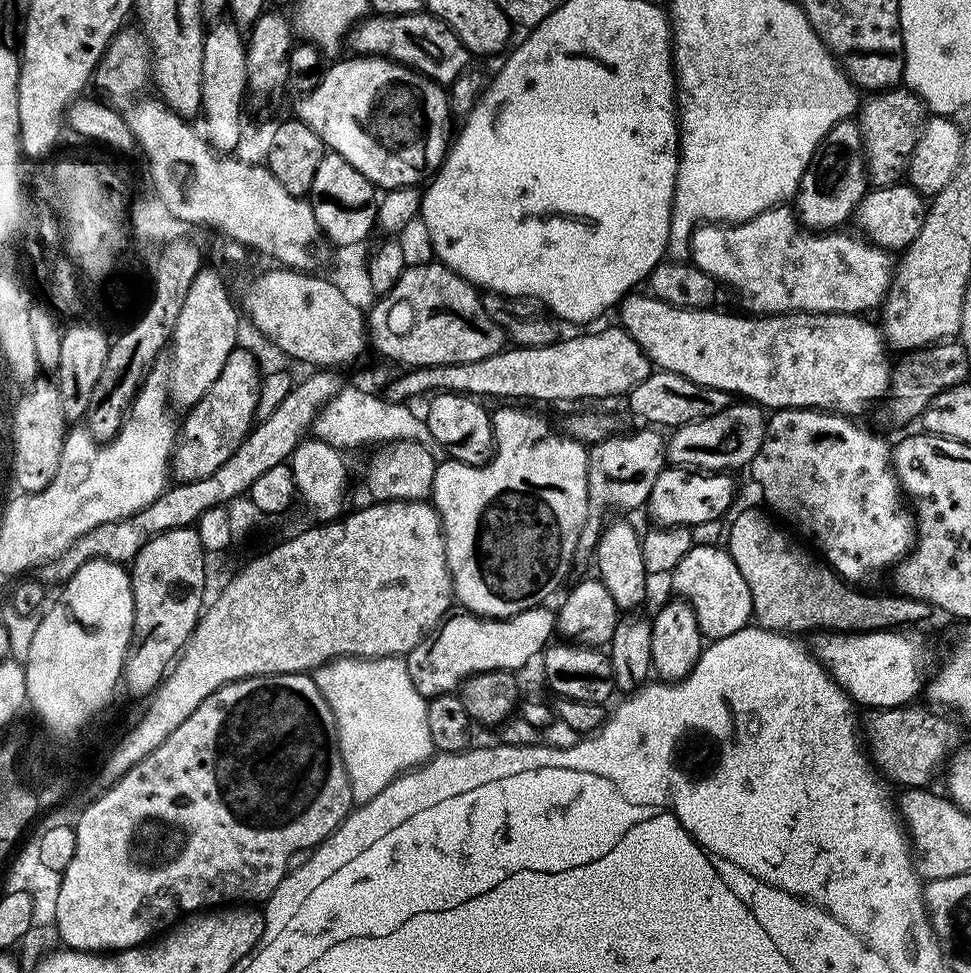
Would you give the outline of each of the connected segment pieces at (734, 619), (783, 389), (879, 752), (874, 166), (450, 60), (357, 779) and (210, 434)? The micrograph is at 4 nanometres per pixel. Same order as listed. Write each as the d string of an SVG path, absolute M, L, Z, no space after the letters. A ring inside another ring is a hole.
M693 543L692 549L686 554L686 558L682 558L682 562L678 562L676 569L670 573L670 580L672 580L673 590L676 591L673 593L677 597L698 606L699 615L702 617L702 632L705 637L721 640L738 630L749 627L751 620L748 619L753 619L754 616L752 591L746 578L742 578L742 570L738 570L738 566L731 554L728 553L727 547L715 548L712 544Z
M644 292L629 293L618 306L621 327L640 345L641 350L657 369L682 374L683 377L690 378L692 382L697 382L702 386L710 386L714 390L722 390L733 397L743 398L745 401L753 404L759 404L765 410L813 408L823 409L826 412L856 414L854 412L862 411L867 404L872 404L875 400L880 399L883 401L889 395L893 370L890 360L888 364L889 349L886 347L883 331L877 325L875 328L870 321L864 320L868 318L861 318L859 315L846 312L785 312L783 314L743 314L744 316L731 316L728 312L718 312L717 310L716 308L680 308L678 306L670 306L669 303L662 302L660 299Z
M914 707L873 711L868 720L868 744L866 740L871 763L894 783L905 784L903 787L908 790L920 790L931 785L928 783L932 775L939 770L948 752L948 736L944 733L943 722L934 713Z
M902 86L873 93L867 98L859 107L856 121L863 139L869 185L875 189L884 188L903 179L909 154L917 144L923 127L924 105L917 94Z
M427 10L402 14L401 16L369 15L360 21L350 33L352 52L362 56L382 56L407 64L428 76L437 84L452 86L452 83L468 68L470 53L466 46L437 16Z
M345 656L315 669L314 679L334 722L334 744L355 799L371 800L405 770L424 764L433 755L434 733L428 725L426 700L414 686L407 659Z
M237 346L226 360L221 374L207 390L205 396L187 409L188 416L182 420L177 443L170 461L170 472L177 481L194 482L206 478L218 470L238 450L238 446L248 437L256 420L256 407L260 397L262 371L256 356L247 352L244 346Z

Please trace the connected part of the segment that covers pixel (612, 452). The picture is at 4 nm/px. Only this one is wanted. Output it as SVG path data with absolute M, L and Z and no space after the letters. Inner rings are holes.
M652 426L641 427L641 432L628 432L625 436L609 434L603 440L597 440L588 448L588 520L580 534L578 545L581 553L591 553L600 540L602 521L605 519L604 508L640 508L643 509L650 498L650 490L654 490L654 482L658 482L658 474L666 466L666 440L659 436Z

